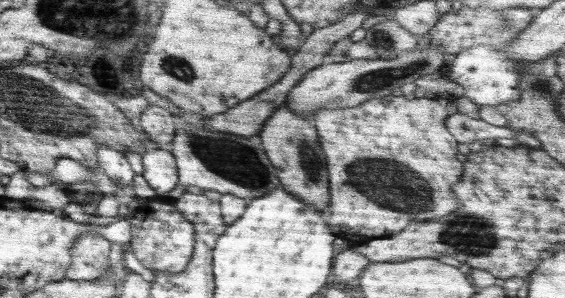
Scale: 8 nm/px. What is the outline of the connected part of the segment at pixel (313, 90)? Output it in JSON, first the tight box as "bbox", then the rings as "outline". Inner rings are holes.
{"bbox":[286,46,443,118],"outline":[[[416,46],[391,59],[355,59],[345,63],[321,64],[307,72],[286,97],[286,106],[305,118],[317,109],[355,108],[372,97],[383,98],[404,83],[413,83],[422,75],[440,73],[443,65],[442,47]]]}

